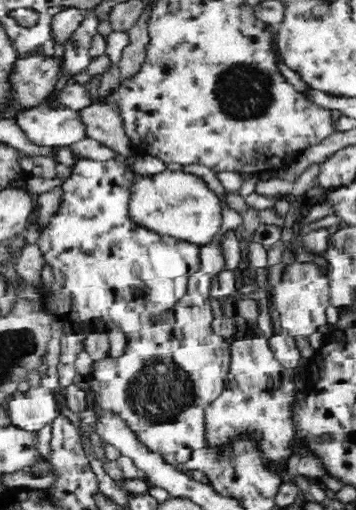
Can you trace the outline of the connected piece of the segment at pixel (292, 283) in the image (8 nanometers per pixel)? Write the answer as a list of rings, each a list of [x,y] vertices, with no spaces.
[[[314,262],[292,263],[285,267],[281,282],[273,288],[273,301],[277,306],[281,327],[290,336],[310,336],[328,322],[326,308],[330,306],[329,280]]]

